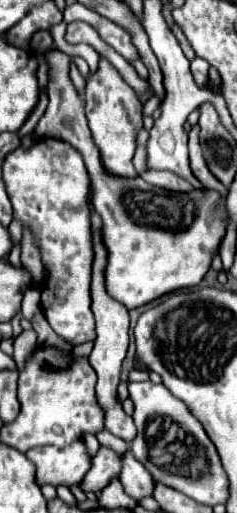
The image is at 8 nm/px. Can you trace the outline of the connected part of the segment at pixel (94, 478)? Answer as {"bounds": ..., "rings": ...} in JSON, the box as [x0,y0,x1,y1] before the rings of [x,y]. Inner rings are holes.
{"bounds":[81,447,121,493],"rings":[[[99,447],[97,455],[93,457],[91,471],[85,475],[81,489],[97,493],[103,487],[107,487],[119,475],[121,475],[119,455],[113,449],[109,449],[109,447]]]}

